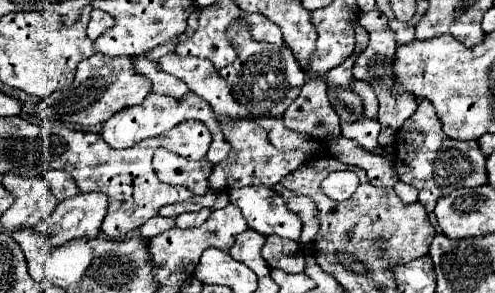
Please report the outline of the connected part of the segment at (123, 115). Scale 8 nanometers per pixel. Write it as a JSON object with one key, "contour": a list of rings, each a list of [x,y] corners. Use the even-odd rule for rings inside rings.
{"contour":[[[192,91],[186,93],[186,99],[170,99],[168,95],[156,95],[156,93],[150,93],[142,105],[136,105],[136,107],[126,107],[118,113],[114,113],[104,125],[102,125],[102,139],[114,147],[114,149],[126,149],[126,147],[132,147],[136,145],[138,141],[144,141],[144,139],[150,139],[150,137],[158,137],[166,131],[170,131],[172,127],[176,127],[178,123],[186,121],[186,119],[198,119],[202,121],[210,133],[212,133],[212,145],[210,145],[210,151],[206,155],[208,161],[212,163],[220,163],[228,157],[230,153],[230,143],[224,139],[222,135],[222,129],[218,127],[218,121],[216,121],[216,115],[212,113],[210,105],[194,95]]]}

